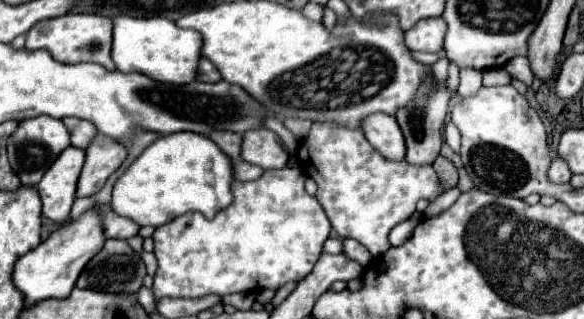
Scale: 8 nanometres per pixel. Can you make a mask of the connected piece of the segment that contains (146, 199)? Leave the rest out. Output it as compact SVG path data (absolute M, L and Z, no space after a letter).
M168 134L144 148L144 152L118 176L112 188L112 210L124 218L130 218L138 226L150 224L154 228L186 212L202 212L206 218L212 218L220 208L232 202L230 184L232 160L222 154L210 138L204 138L202 134Z

